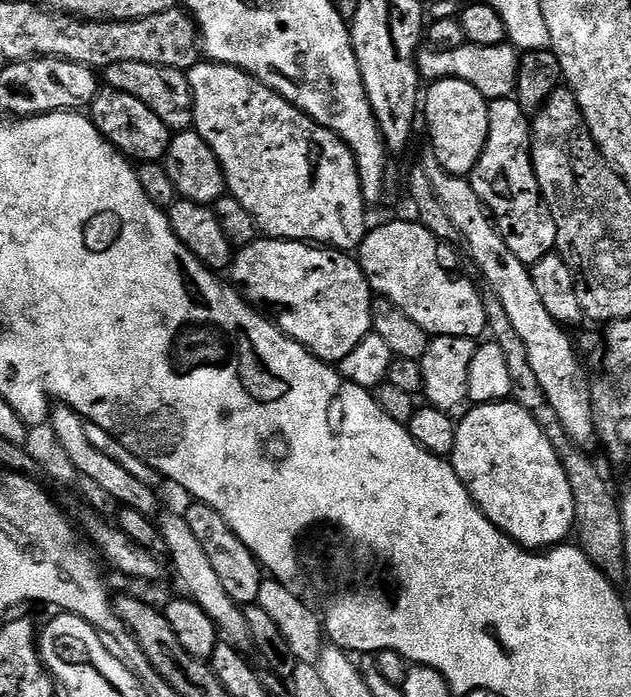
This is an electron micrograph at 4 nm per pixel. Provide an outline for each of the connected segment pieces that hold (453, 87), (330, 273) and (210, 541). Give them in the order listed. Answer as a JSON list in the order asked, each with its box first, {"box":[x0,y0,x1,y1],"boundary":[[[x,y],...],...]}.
[{"box":[422,80,489,177],"boundary":[[[438,80],[427,89],[422,100],[422,116],[428,119],[428,136],[432,139],[430,151],[436,155],[441,168],[450,174],[471,177],[474,166],[480,160],[482,150],[488,141],[488,106],[489,101],[485,100],[474,86],[470,86],[461,80]]]},{"box":[230,238,374,366],"boundary":[[[258,238],[252,244],[247,244],[245,248],[239,249],[232,257],[232,267],[230,269],[231,283],[237,292],[257,310],[266,310],[267,315],[274,321],[276,327],[281,328],[294,342],[298,342],[307,352],[313,352],[314,355],[325,364],[333,366],[339,365],[342,358],[346,358],[346,354],[350,354],[350,350],[354,350],[354,346],[358,346],[358,342],[362,342],[362,338],[366,338],[368,333],[372,331],[372,301],[374,293],[372,287],[368,284],[368,279],[364,277],[364,271],[360,268],[359,263],[349,253],[339,251],[334,248],[325,248],[309,244],[303,240],[277,240],[275,238]]]},{"box":[183,502,266,606],"boundary":[[[192,502],[189,505],[188,509],[183,509],[184,520],[190,526],[194,538],[198,538],[206,559],[214,565],[214,570],[222,582],[222,587],[226,589],[226,594],[230,594],[230,598],[234,598],[234,602],[241,606],[256,603],[258,590],[262,590],[262,582],[266,578],[265,569],[260,561],[246,546],[246,542],[242,542],[242,538],[238,538],[238,534],[230,530],[222,514],[218,514],[210,506],[199,502]]]}]

